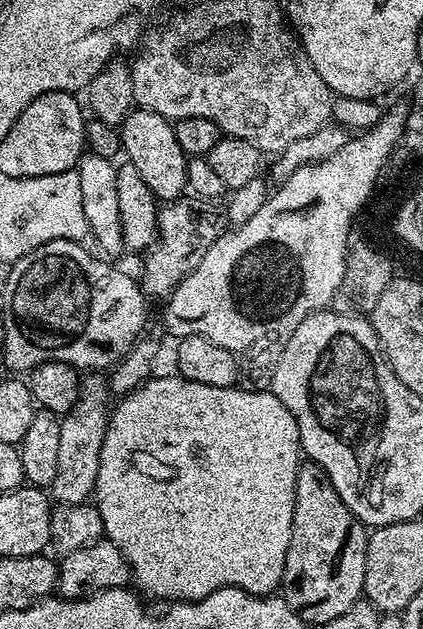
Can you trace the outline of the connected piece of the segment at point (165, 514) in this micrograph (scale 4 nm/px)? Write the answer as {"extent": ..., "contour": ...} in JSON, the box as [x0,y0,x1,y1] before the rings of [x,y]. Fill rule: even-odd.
{"extent":[95,374,302,602],"contour":[[[180,374],[158,376],[146,380],[140,387],[123,396],[121,405],[112,409],[109,429],[103,438],[103,450],[99,450],[99,474],[95,489],[95,506],[103,518],[105,536],[123,554],[129,564],[132,583],[142,597],[160,602],[192,602],[207,598],[220,588],[242,588],[253,596],[267,596],[281,587],[283,566],[287,558],[287,546],[291,542],[291,526],[295,510],[295,478],[297,465],[302,459],[301,439],[295,418],[272,390],[248,392],[240,386],[220,388],[203,386],[203,382],[184,380]]]}

